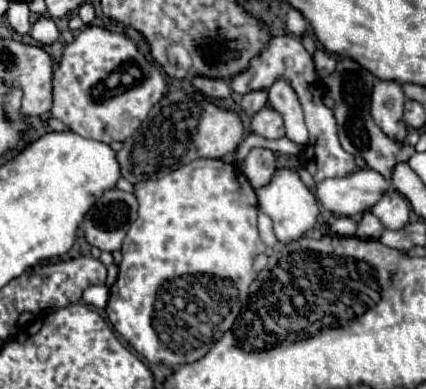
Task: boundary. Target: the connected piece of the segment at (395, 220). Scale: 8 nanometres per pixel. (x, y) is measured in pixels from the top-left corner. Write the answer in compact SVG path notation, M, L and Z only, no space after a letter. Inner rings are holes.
M389 189L389 193L385 193L377 205L373 205L371 213L379 217L387 229L401 229L409 221L409 203L399 191Z

